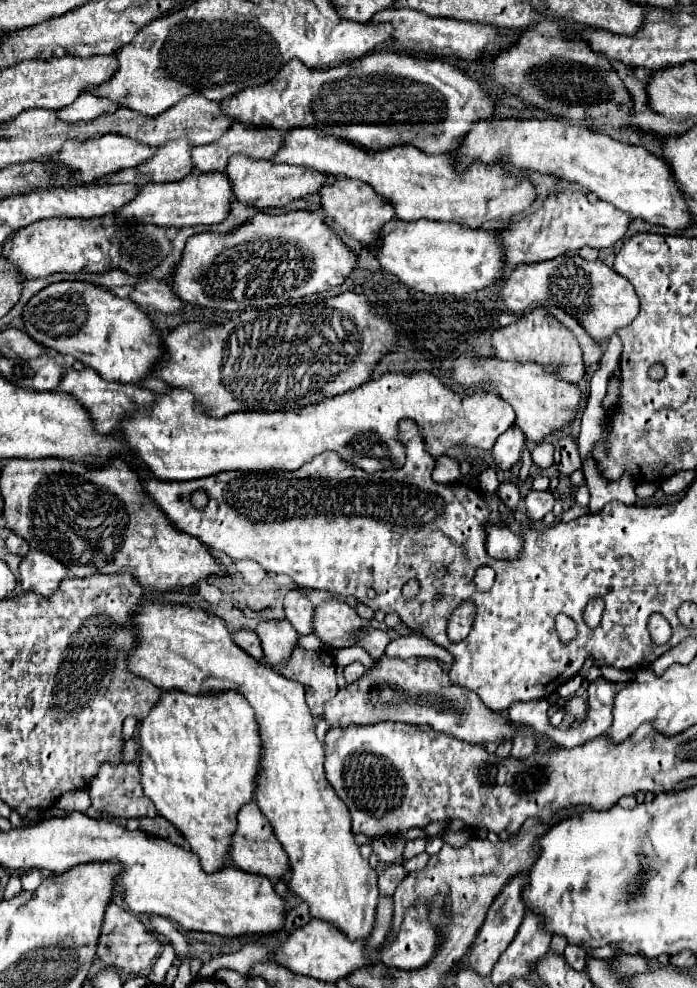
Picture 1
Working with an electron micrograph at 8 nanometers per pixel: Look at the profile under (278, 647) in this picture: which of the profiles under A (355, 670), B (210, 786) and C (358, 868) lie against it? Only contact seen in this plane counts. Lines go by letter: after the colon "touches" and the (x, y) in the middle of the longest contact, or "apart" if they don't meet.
A: apart
B: apart
C: touches (269, 663)

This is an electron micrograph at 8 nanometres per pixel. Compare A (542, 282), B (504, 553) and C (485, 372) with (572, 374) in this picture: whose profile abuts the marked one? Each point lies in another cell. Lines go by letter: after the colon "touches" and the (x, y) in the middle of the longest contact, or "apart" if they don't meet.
A: touches (531, 308)
B: apart
C: touches (542, 366)

